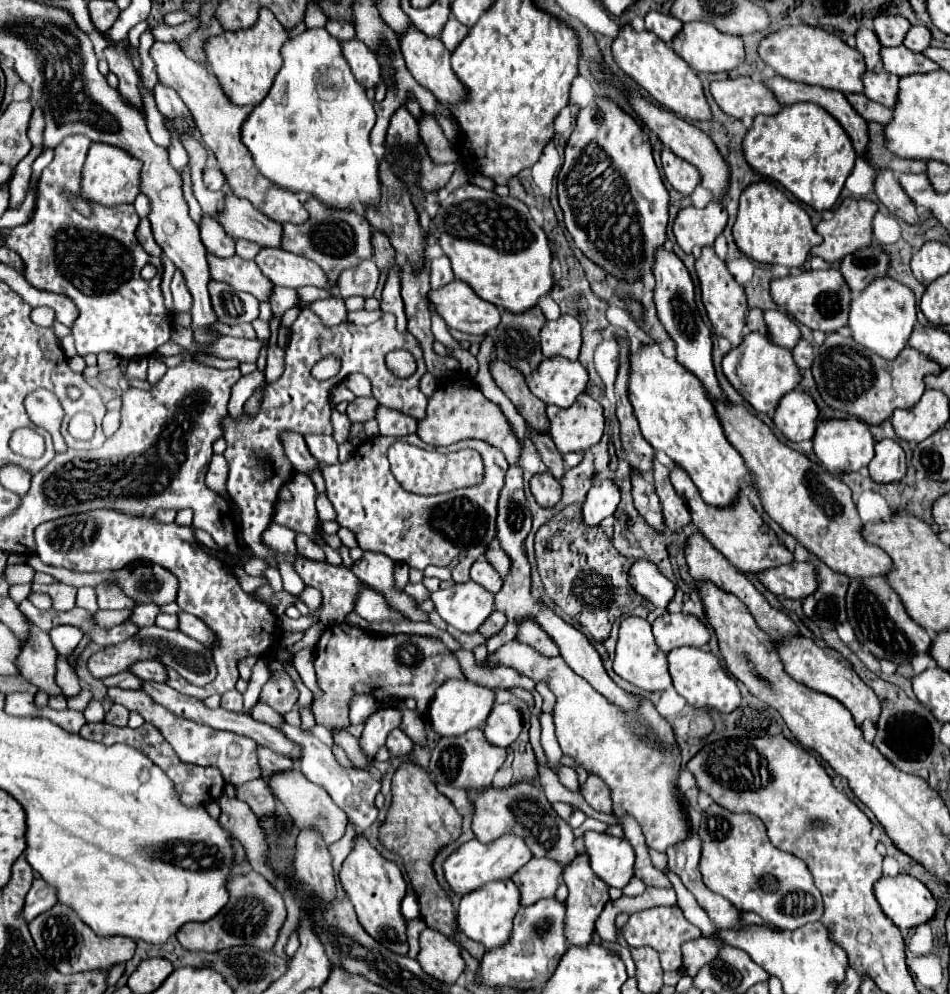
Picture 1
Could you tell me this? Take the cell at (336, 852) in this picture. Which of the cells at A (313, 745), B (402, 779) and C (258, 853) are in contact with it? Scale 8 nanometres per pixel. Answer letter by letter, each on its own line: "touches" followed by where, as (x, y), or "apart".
A: touches (355, 824)
B: apart
C: apart

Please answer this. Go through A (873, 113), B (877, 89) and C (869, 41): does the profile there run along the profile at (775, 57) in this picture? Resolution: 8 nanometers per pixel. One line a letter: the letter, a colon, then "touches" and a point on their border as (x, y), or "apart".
A: touches (854, 92)
B: touches (862, 83)
C: touches (863, 57)

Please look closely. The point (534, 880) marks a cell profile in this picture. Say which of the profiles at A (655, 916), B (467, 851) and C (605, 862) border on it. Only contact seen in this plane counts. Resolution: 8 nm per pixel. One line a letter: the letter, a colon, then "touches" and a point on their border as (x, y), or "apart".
A: apart
B: touches (521, 868)
C: apart

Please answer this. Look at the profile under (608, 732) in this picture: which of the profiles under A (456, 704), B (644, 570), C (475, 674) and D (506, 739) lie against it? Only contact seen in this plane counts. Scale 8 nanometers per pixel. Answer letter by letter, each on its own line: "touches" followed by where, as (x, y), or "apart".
A: apart
B: apart
C: touches (516, 671)
D: apart

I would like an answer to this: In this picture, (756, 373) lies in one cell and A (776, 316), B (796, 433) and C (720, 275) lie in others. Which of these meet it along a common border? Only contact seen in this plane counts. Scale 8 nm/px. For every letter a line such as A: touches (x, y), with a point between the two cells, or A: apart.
A: touches (776, 343)
B: touches (781, 398)
C: touches (742, 340)

